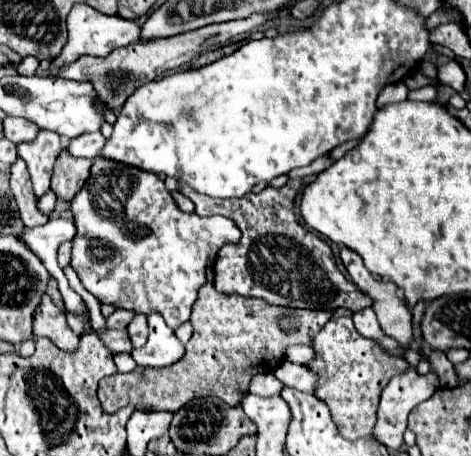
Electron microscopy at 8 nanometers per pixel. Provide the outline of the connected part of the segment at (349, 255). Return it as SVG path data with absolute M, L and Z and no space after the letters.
M342 246L342 250L340 250L340 258L342 258L342 262L344 262L344 266L346 266L346 270L348 270L352 282L354 282L364 294L368 294L368 296L374 300L372 310L376 312L378 322L380 322L384 334L388 334L390 338L398 340L400 346L402 346L404 350L408 350L408 348L410 348L410 342L414 340L414 334L412 334L412 312L410 312L408 306L404 304L404 300L398 296L398 286L396 286L394 282L374 280L374 276L364 268L362 258L360 258L354 250L350 250L350 248L346 248L346 246Z

